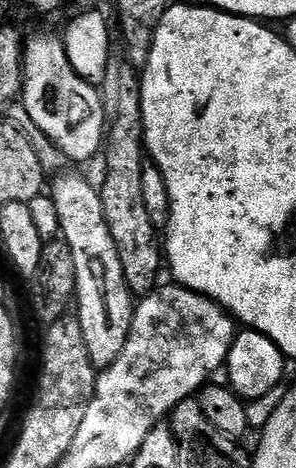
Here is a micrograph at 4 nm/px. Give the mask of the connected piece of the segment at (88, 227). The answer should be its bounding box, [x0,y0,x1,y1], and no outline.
[48,171,136,373]

